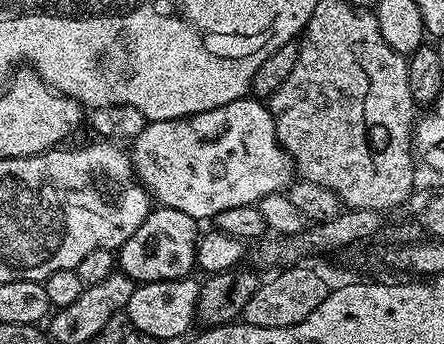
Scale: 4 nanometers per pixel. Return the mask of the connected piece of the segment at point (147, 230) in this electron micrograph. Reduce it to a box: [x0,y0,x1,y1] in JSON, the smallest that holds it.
[117,206,199,285]

